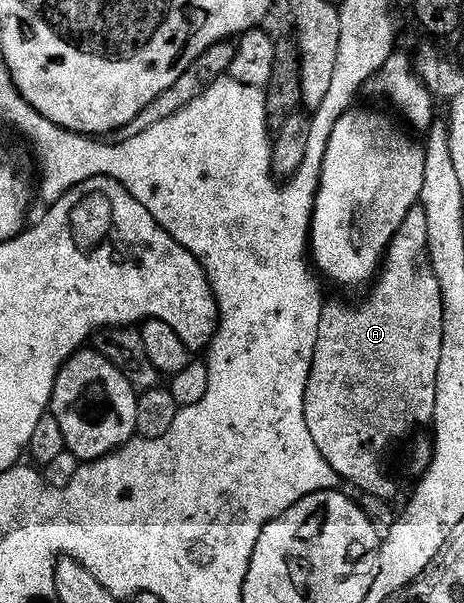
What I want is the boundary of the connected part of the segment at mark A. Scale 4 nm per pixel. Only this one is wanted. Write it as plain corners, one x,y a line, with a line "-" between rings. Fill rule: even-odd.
417,206
410,210
408,217
404,217
398,232
390,242
390,246
386,248
380,274
373,284
373,287
375,286
374,292
363,303
358,303
355,307
349,307
346,303
332,303
332,301
325,304
323,316
320,317
320,333
316,337
314,360
312,361
312,369
306,386
306,396
304,397
304,417
308,421
308,433
312,433
312,441
316,441
316,449
320,449
324,461
328,461
328,465
332,465
332,469
338,475
339,480
346,482
347,479
348,482
355,483
359,487
359,492
375,495
387,501
393,500
394,483
386,476
386,467
382,464
382,454
397,439
412,434
417,427
429,428
433,424
433,414
436,410
436,381
439,372
440,349
443,344
444,305
441,301
440,281
434,275
430,263
427,262
428,249
428,219
422,206

